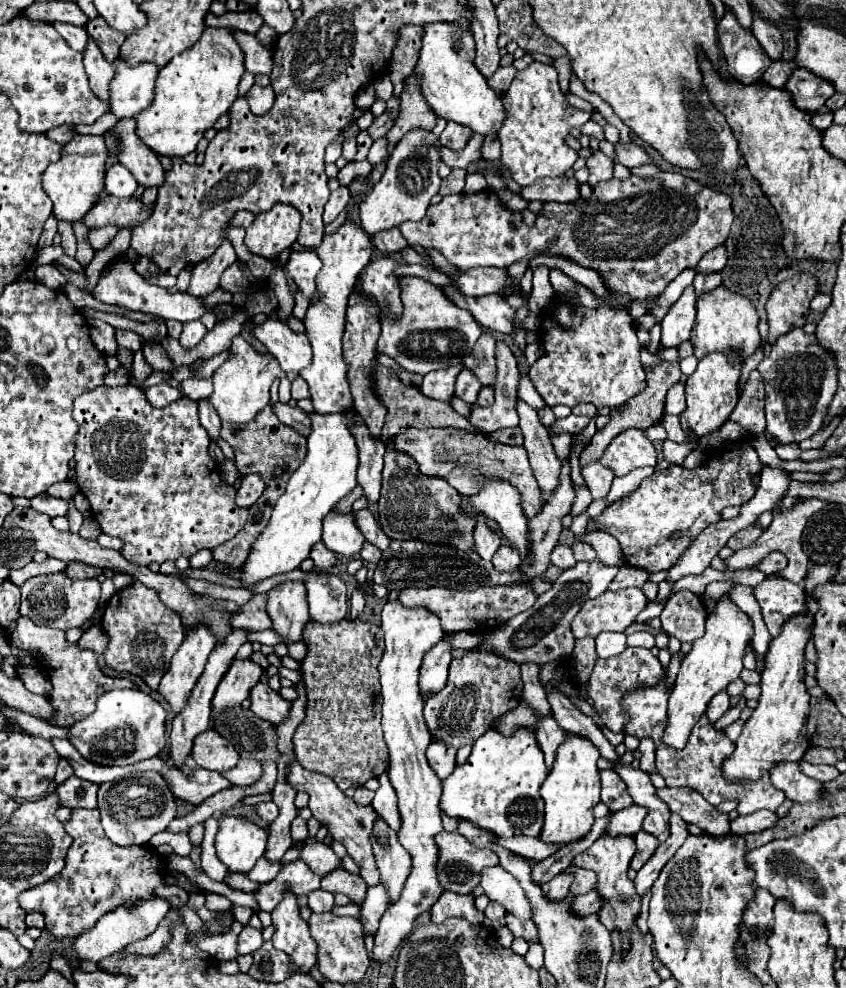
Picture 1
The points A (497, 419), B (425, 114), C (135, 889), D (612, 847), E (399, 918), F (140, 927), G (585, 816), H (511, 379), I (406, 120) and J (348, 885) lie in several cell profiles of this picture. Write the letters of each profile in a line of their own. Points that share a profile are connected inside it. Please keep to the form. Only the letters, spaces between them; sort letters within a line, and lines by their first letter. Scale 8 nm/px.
A H
B I
C
D
E
F
G
J

